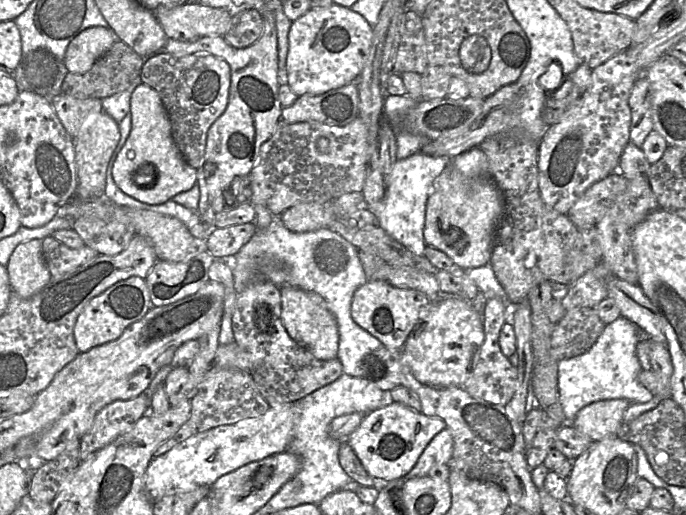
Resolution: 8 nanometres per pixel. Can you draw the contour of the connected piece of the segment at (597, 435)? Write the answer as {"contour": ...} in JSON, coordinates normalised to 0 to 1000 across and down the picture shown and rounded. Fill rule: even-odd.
{"contour":[[[888,775],[864,781],[845,794],[838,806],[838,812],[834,821],[827,821],[835,825],[841,835],[857,847],[864,858],[878,854],[888,847],[902,847],[902,831],[907,823],[908,804],[921,784],[923,783],[914,775]]]}

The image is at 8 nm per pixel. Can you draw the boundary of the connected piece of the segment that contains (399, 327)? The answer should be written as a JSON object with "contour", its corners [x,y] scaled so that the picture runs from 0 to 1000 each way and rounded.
{"contour":[[[535,544],[515,573],[512,616],[563,676],[583,680],[609,621],[628,594],[630,584],[612,565],[576,557],[566,546]]]}

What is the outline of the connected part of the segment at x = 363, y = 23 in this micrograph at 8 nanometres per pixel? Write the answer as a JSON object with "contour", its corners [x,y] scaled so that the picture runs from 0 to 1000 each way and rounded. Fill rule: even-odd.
{"contour":[[[491,8],[452,17],[426,43],[417,115],[418,165],[433,184],[468,184],[513,161],[526,142],[544,76],[544,52],[522,25]]]}

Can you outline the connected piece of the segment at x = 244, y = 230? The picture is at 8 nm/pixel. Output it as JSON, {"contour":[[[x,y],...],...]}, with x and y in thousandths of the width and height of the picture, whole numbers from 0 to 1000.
{"contour":[[[369,431],[312,445],[300,464],[302,487],[313,501],[344,495],[373,449]]]}

